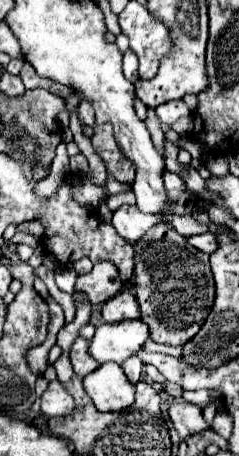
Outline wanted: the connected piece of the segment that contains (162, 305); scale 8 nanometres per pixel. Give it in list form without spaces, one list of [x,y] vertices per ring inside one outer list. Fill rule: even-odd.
[[[156,224],[150,228],[136,244],[134,244],[134,286],[136,286],[136,298],[142,310],[142,322],[150,330],[150,338],[160,344],[168,346],[182,346],[186,340],[190,340],[200,326],[204,324],[212,302],[214,302],[214,278],[208,264],[208,254],[196,250],[188,244],[184,236],[180,236],[170,224]]]

